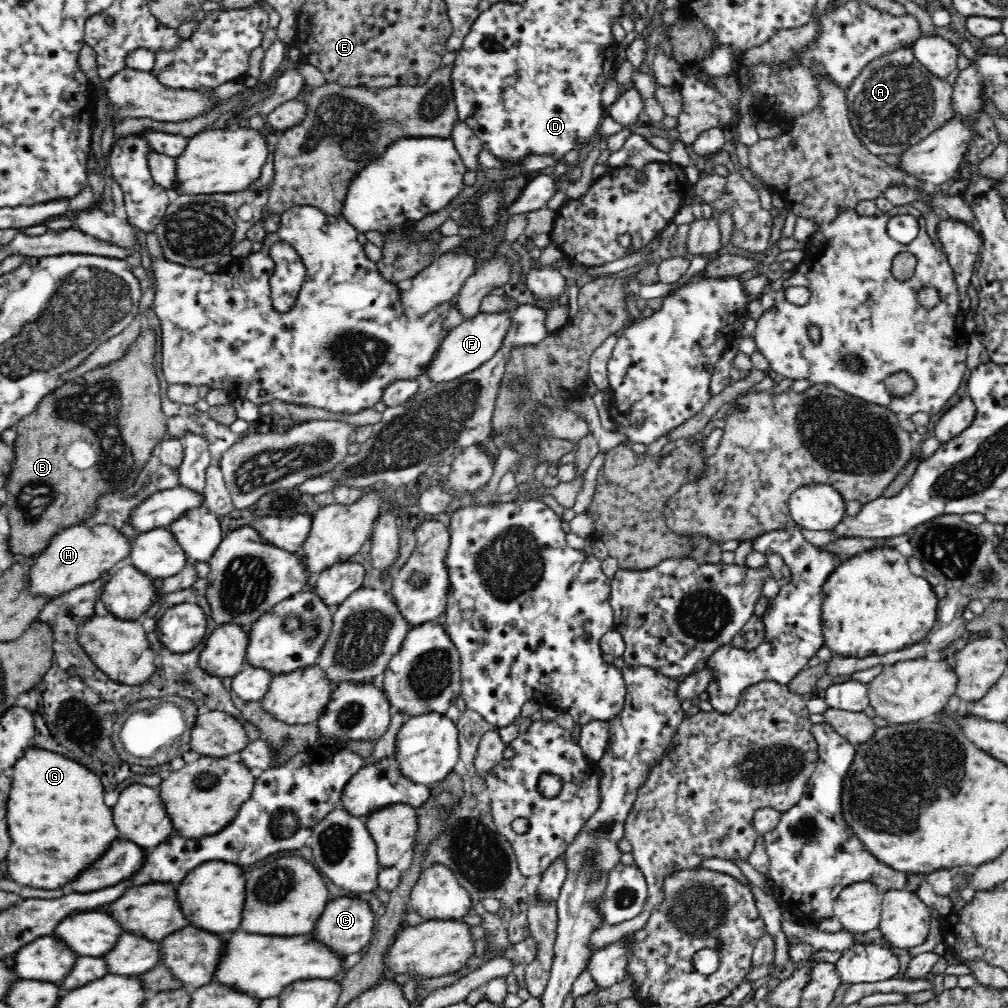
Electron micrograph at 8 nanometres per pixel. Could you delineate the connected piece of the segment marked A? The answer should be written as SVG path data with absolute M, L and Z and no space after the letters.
M911 48L894 50L888 56L868 64L852 86L845 90L848 113L854 132L864 146L875 155L900 154L904 149L919 143L925 136L943 127L952 118L951 94L953 85L934 76L914 58Z

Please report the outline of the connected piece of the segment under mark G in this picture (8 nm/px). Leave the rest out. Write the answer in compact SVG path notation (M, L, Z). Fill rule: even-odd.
M31 746L28 748L26 754L16 762L16 766L13 767L14 788L12 788L12 798L8 802L8 824L10 824L10 838L11 845L6 856L6 878L24 886L24 888L40 888L40 890L66 890L68 891L68 884L72 884L82 872L86 872L94 862L98 862L102 856L106 856L106 852L112 848L112 842L118 840L118 828L114 826L114 818L112 818L112 808L104 802L104 784L100 782L100 776L96 772L92 772L90 768L66 758L66 756L58 756L54 752L46 752L46 750L38 747Z

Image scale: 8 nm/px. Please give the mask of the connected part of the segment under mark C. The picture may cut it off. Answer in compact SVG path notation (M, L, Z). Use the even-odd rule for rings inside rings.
M356 895L353 897L340 896L329 901L319 920L320 924L316 924L316 930L312 930L312 934L320 936L322 942L332 944L330 947L340 953L346 953L346 956L357 953L368 946L368 942L372 940L374 928L376 928L376 916L370 901Z

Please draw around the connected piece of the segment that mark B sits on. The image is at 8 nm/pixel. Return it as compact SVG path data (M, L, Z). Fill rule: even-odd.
M148 327L142 330L142 334L138 336L134 346L128 350L128 354L121 360L116 360L100 369L91 370L85 372L80 378L72 380L69 383L64 382L61 384L52 394L44 396L38 407L34 412L31 412L28 416L24 416L20 422L16 425L16 439L13 443L14 460L11 466L11 472L5 482L5 489L7 492L7 499L3 502L2 506L5 508L8 515L8 522L10 523L11 531L9 532L8 546L9 554L21 555L22 558L32 557L33 555L40 555L50 544L50 540L55 535L58 535L65 528L82 525L84 520L92 518L94 512L98 510L98 500L104 496L104 494L114 494L114 492L124 492L128 490L130 486L136 484L137 476L140 476L142 468L148 465L153 458L154 448L157 444L163 441L164 433L168 429L167 416L164 413L161 405L161 384L159 383L158 375L156 374L156 366L154 366L154 356L156 356L156 337L154 331ZM74 442L88 442L90 448L94 450L94 456L96 456L96 462L88 468L78 468L74 466L70 460L68 460L68 448L74 444Z

